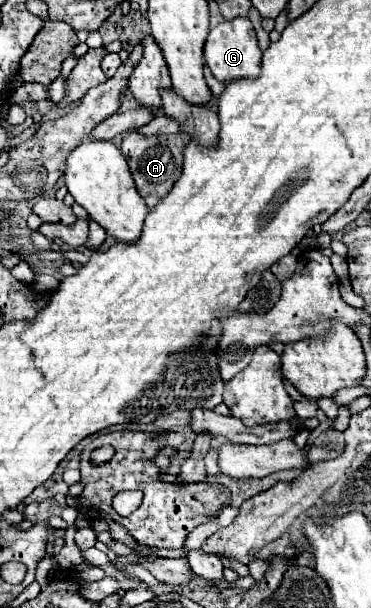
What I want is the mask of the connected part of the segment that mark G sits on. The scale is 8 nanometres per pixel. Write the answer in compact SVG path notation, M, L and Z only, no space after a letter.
M237 17L233 21L225 21L209 31L205 43L205 63L211 69L213 77L221 83L231 83L235 79L253 79L259 77L261 71L261 49L257 45L257 35L247 17Z

